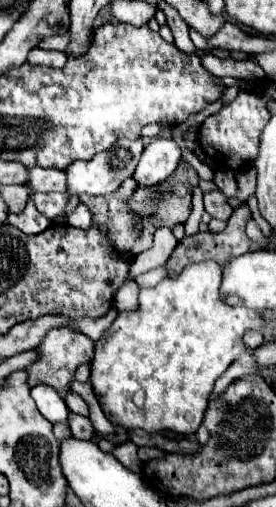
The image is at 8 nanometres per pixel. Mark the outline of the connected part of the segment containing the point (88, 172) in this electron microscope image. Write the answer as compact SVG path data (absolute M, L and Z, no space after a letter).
M120 138L120 140L116 140L116 144L112 148L108 148L108 152L100 152L92 160L86 160L86 162L78 160L76 164L70 164L66 168L68 194L72 194L72 196L78 196L78 194L90 194L90 196L112 194L126 178L132 176L142 152L144 152L144 142L142 140Z

